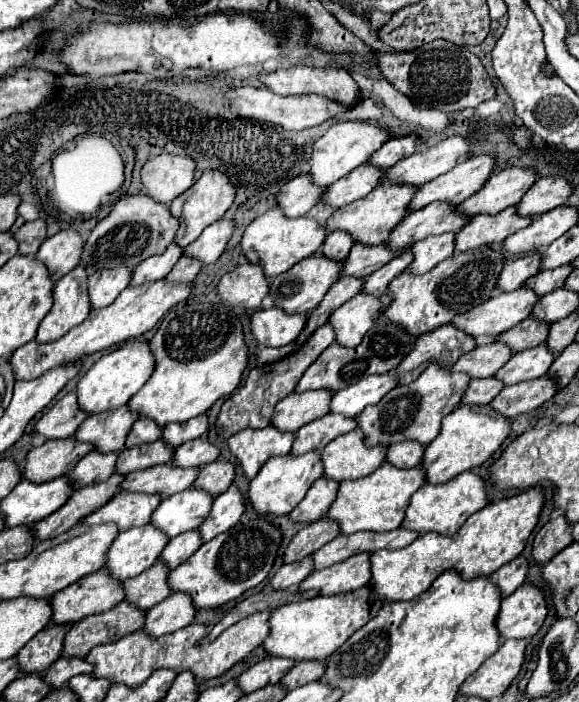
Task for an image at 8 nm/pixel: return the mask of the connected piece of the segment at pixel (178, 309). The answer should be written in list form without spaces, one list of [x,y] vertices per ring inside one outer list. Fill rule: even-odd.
[[[197,302],[177,304],[163,316],[159,330],[155,332],[149,344],[157,360],[155,372],[149,378],[149,382],[129,400],[129,406],[133,412],[139,412],[141,418],[153,418],[161,426],[167,426],[169,422],[185,422],[193,416],[199,416],[207,412],[219,398],[231,396],[235,388],[241,384],[249,360],[249,350],[243,340],[243,326],[239,322],[239,312],[227,304],[197,304]],[[203,338],[213,338],[213,344],[203,344]]]

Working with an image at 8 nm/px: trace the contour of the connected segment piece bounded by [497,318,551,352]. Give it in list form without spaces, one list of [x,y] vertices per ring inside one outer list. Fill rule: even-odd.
[[[527,318],[523,322],[519,322],[515,328],[501,334],[497,340],[509,344],[515,352],[521,352],[521,350],[539,346],[539,344],[545,344],[549,326],[551,326],[551,322],[539,322],[537,318]]]

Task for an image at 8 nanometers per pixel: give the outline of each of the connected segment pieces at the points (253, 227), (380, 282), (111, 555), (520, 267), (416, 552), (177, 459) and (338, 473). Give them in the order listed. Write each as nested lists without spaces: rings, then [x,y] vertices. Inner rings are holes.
[[[273,208],[273,210],[267,210],[263,216],[255,218],[245,228],[241,246],[243,246],[243,254],[251,262],[263,266],[265,274],[269,278],[275,278],[277,274],[287,272],[299,260],[319,252],[323,242],[325,242],[325,238],[327,238],[327,234],[329,234],[329,230],[323,224],[319,224],[317,220],[313,220],[313,218],[307,218],[307,216],[287,218],[279,208]]]
[[[405,252],[403,256],[387,262],[385,266],[381,266],[379,270],[375,270],[371,276],[367,276],[365,282],[365,290],[363,292],[371,292],[371,294],[385,294],[389,282],[399,276],[399,272],[403,272],[407,266],[411,264],[411,254]]]
[[[151,524],[119,532],[117,540],[107,552],[105,568],[113,578],[133,578],[157,562],[163,546],[167,546],[169,540],[171,538],[167,538],[167,534]]]
[[[541,252],[517,258],[513,264],[507,264],[499,276],[499,288],[509,292],[509,290],[517,290],[519,286],[523,286],[527,282],[527,278],[539,274],[539,262],[543,260]]]
[[[543,486],[529,488],[515,496],[503,498],[485,506],[467,518],[467,522],[453,536],[421,534],[413,544],[401,550],[377,550],[371,554],[371,586],[385,602],[411,600],[429,590],[433,580],[447,568],[455,568],[465,580],[477,576],[491,576],[503,564],[517,558],[529,536],[533,534],[541,508],[545,504]]]
[[[205,436],[185,442],[175,450],[173,464],[177,466],[203,466],[219,458],[219,448]]]
[[[359,428],[335,438],[321,452],[325,476],[337,482],[371,474],[385,462],[385,454],[387,446],[367,446],[363,442],[363,434],[359,434]]]

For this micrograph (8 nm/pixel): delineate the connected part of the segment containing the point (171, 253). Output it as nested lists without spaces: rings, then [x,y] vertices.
[[[173,242],[171,246],[167,246],[167,250],[165,250],[163,254],[157,254],[157,256],[153,256],[153,258],[143,260],[143,262],[135,268],[131,284],[137,286],[137,284],[143,284],[143,282],[155,282],[155,280],[165,278],[165,276],[171,272],[171,268],[175,266],[175,262],[183,256],[183,250],[185,250],[185,248],[181,248],[179,244]]]

